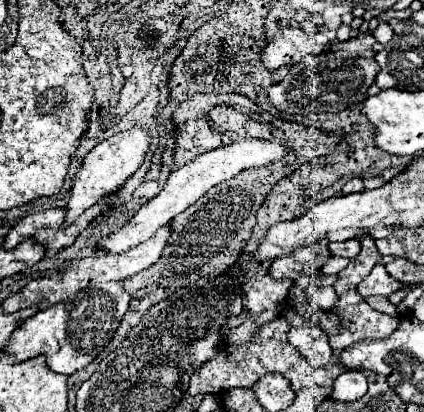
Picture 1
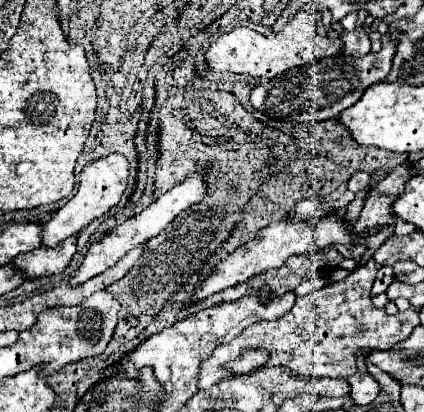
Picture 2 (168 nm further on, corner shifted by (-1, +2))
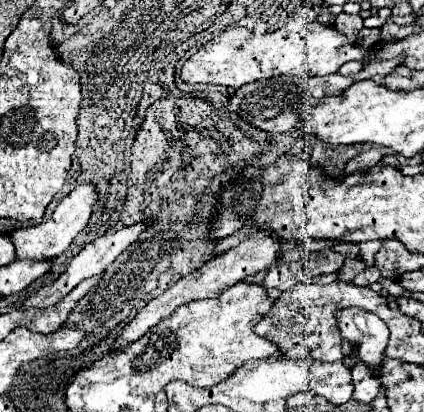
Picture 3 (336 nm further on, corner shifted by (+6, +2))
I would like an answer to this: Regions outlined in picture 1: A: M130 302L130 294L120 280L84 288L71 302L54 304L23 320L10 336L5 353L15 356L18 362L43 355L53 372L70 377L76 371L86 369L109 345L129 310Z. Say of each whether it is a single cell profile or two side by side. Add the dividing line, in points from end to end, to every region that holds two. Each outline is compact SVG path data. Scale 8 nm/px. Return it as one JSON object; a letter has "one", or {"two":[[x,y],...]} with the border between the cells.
{"A":"one"}

